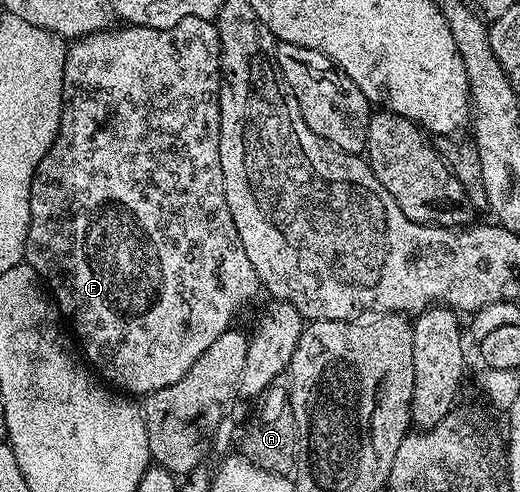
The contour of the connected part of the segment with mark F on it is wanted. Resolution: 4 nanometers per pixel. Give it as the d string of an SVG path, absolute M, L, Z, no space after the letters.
M188 17L179 19L175 27L166 29L152 29L142 25L121 28L125 29L115 27L110 31L89 33L85 37L76 38L68 46L63 71L61 126L52 147L31 179L31 219L24 260L47 286L72 336L81 340L80 352L84 360L110 386L129 395L148 395L163 387L171 387L171 383L179 383L179 379L191 371L195 359L199 359L199 355L203 355L203 351L207 351L207 347L211 347L211 343L215 343L215 339L219 339L219 335L230 328L232 321L229 320L236 315L241 303L251 298L257 289L259 291L259 282L255 267L251 267L251 259L247 259L247 251L243 251L239 231L235 231L235 219L231 219L231 207L227 207L227 195L223 187L223 167L219 163L219 94L223 74L216 24L207 19Z

